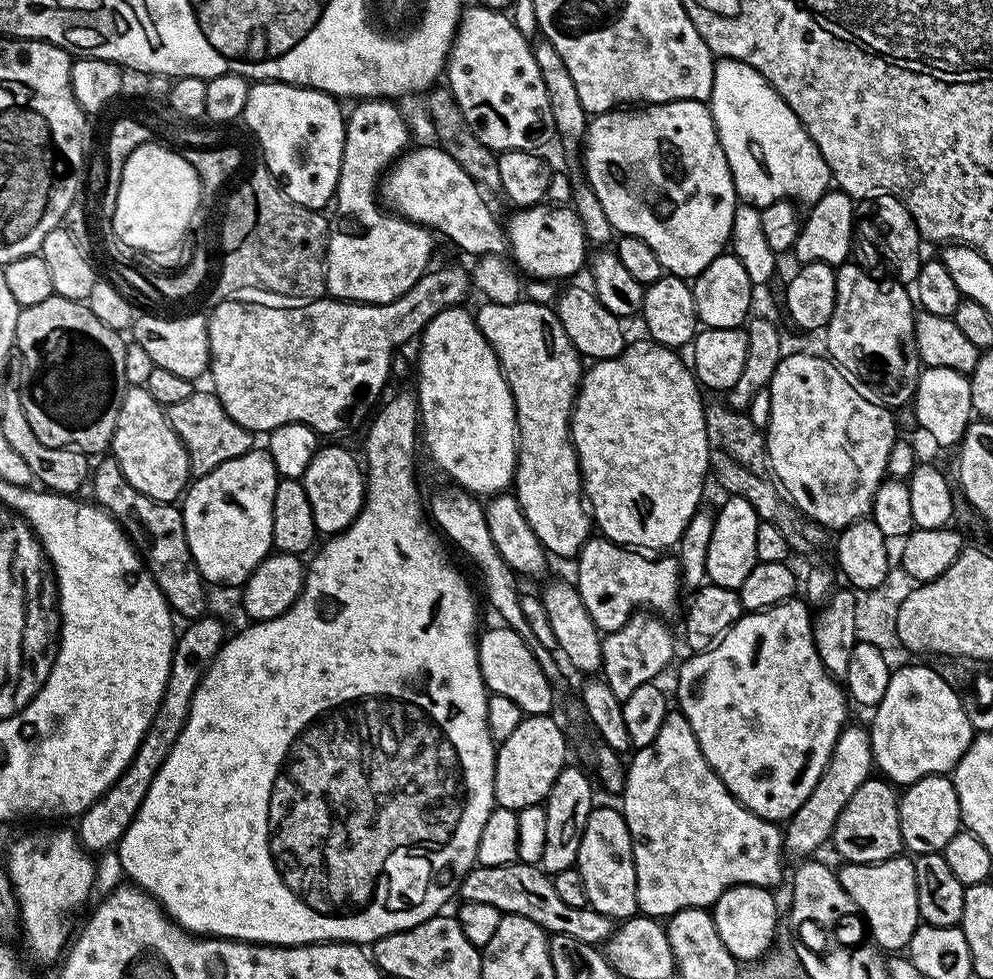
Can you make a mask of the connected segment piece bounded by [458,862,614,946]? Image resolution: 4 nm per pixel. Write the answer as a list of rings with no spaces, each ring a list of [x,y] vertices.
[[[513,862],[502,866],[477,866],[471,868],[460,881],[458,896],[463,903],[483,902],[485,906],[494,906],[510,916],[530,918],[538,927],[552,936],[578,938],[578,942],[603,945],[614,931],[614,922],[606,914],[598,914],[593,908],[570,906],[558,898],[554,891],[552,876],[543,867],[534,864]]]

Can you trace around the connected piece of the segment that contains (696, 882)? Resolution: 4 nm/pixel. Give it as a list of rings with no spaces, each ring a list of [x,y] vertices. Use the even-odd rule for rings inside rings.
[[[679,710],[668,711],[666,716],[662,718],[662,726],[659,727],[654,742],[650,742],[650,746],[645,748],[635,749],[631,756],[632,761],[630,759],[627,761],[624,773],[624,791],[622,793],[624,804],[622,803],[622,811],[632,839],[634,870],[636,871],[636,893],[638,894],[636,906],[643,915],[653,918],[667,918],[673,916],[678,910],[686,910],[687,908],[711,909],[716,900],[722,898],[722,894],[728,888],[733,888],[739,884],[753,884],[759,888],[775,889],[775,884],[784,876],[784,860],[786,861],[784,837],[781,829],[773,821],[764,820],[758,814],[750,811],[749,808],[744,808],[732,797],[730,790],[726,790],[722,778],[718,778],[718,774],[710,766],[710,762],[706,762],[706,758],[698,746],[698,738],[694,734],[694,730],[690,730],[690,722],[686,722],[686,718]]]

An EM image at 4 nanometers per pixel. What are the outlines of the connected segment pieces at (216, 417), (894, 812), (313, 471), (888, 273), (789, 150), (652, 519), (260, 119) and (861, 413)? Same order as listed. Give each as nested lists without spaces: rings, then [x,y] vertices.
[[[194,390],[190,398],[177,402],[166,411],[170,426],[174,426],[174,434],[178,434],[182,446],[186,446],[193,477],[210,474],[210,470],[222,466],[222,462],[230,462],[230,458],[238,458],[242,454],[251,452],[254,447],[253,433],[238,426],[238,422],[234,422],[234,418],[226,414],[222,402],[211,391]]]
[[[869,778],[862,782],[862,786],[854,790],[850,802],[846,802],[846,810],[838,814],[830,844],[836,847],[841,861],[850,864],[883,864],[885,860],[896,860],[899,852],[905,851],[897,789],[887,779],[876,779]]]
[[[336,444],[317,447],[306,474],[302,477],[306,498],[310,498],[310,510],[314,513],[314,526],[317,533],[325,537],[335,536],[346,530],[358,518],[364,505],[366,476],[362,464],[348,448],[339,448]]]
[[[873,194],[856,204],[854,256],[861,268],[877,278],[905,286],[916,279],[922,263],[922,237],[906,205],[891,194]]]
[[[717,59],[710,107],[720,145],[732,171],[737,197],[743,203],[762,209],[779,200],[791,198],[801,205],[804,203],[804,206],[811,206],[829,191],[833,179],[831,170],[826,166],[826,158],[822,158],[818,146],[814,146],[810,134],[802,126],[794,110],[786,106],[786,102],[768,85],[766,78],[758,74],[758,70],[737,60]]]
[[[651,338],[636,340],[627,345],[624,351],[619,352],[609,360],[598,360],[591,365],[592,369],[583,373],[580,390],[576,393],[576,403],[572,405],[570,413],[570,431],[572,445],[576,448],[576,457],[580,463],[580,483],[582,495],[590,505],[590,515],[598,529],[599,535],[616,544],[623,544],[625,548],[637,550],[672,550],[677,547],[694,514],[698,510],[696,504],[704,492],[704,475],[709,475],[707,418],[705,416],[706,401],[700,397],[701,385],[698,383],[691,367],[680,357],[681,353],[675,348],[667,348],[657,344]]]
[[[275,80],[253,83],[248,90],[242,120],[243,123],[248,123],[249,130],[256,135],[256,140],[264,151],[263,167],[277,180],[283,195],[307,208],[327,209],[336,194],[346,123],[345,109],[340,109],[336,104],[339,104],[337,97],[328,96],[313,88],[299,88],[297,84],[282,84]]]
[[[796,352],[793,356],[785,355],[778,362],[778,370],[774,370],[774,378],[768,383],[767,389],[770,394],[770,418],[766,429],[768,467],[775,483],[782,489],[783,495],[794,505],[795,511],[807,517],[809,521],[820,524],[829,530],[839,530],[848,524],[853,524],[856,520],[865,519],[872,511],[875,490],[886,478],[890,450],[898,439],[896,420],[892,417],[895,415],[883,404],[875,404],[867,400],[862,394],[858,394],[855,383],[845,375],[840,365],[824,354],[811,356],[808,352]]]

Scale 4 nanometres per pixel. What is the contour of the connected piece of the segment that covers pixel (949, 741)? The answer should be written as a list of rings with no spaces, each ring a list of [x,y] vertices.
[[[908,664],[905,668],[896,668],[890,678],[890,686],[886,686],[886,694],[882,694],[882,702],[877,704],[871,713],[872,724],[872,759],[875,767],[880,768],[885,777],[893,785],[907,786],[918,782],[927,776],[948,774],[955,769],[956,763],[966,754],[970,746],[974,729],[969,709],[964,709],[960,701],[961,693],[946,684],[935,673],[935,670],[925,664]]]

